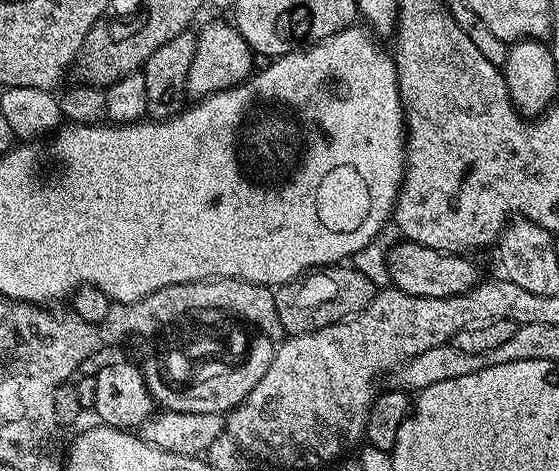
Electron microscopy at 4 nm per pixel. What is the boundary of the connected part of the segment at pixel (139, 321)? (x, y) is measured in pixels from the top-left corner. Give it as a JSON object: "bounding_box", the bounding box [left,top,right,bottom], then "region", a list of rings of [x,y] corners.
{"bounding_box":[106,282,285,340],"region":[[[236,282],[204,283],[204,286],[173,287],[170,290],[161,291],[153,295],[147,302],[142,302],[136,307],[118,309],[109,318],[106,327],[106,336],[119,337],[126,333],[147,333],[163,325],[169,319],[176,318],[181,311],[190,310],[196,306],[226,306],[231,310],[239,311],[243,321],[249,326],[257,326],[259,333],[265,338],[280,340],[285,337],[282,328],[282,320],[278,320],[278,304],[274,304],[274,290],[271,286],[257,284],[247,286],[244,283],[236,285]]]}

